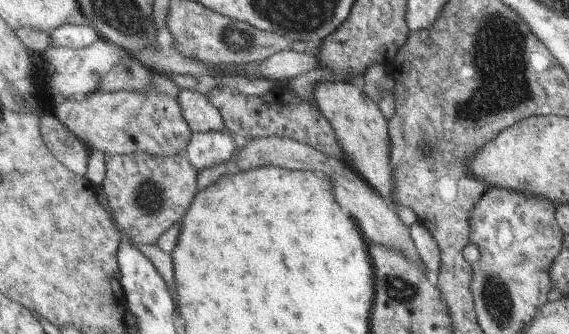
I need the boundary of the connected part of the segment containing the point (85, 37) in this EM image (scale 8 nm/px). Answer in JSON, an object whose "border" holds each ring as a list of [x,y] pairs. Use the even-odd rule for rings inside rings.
{"border":[[[66,24],[54,28],[50,32],[52,39],[49,47],[72,47],[75,49],[85,49],[97,42],[104,40],[100,31],[94,24],[74,25]]]}

